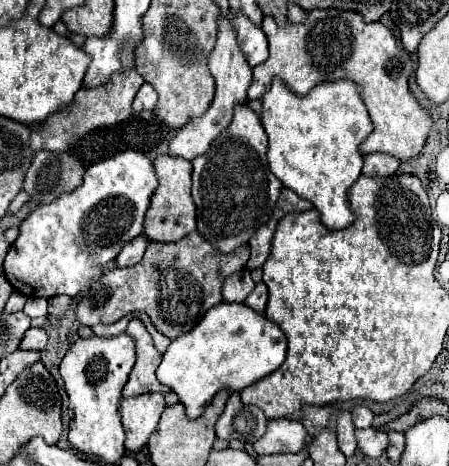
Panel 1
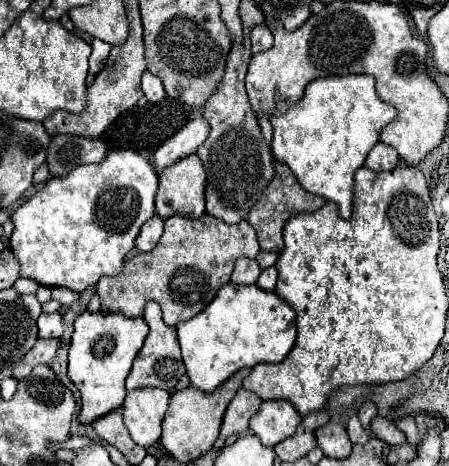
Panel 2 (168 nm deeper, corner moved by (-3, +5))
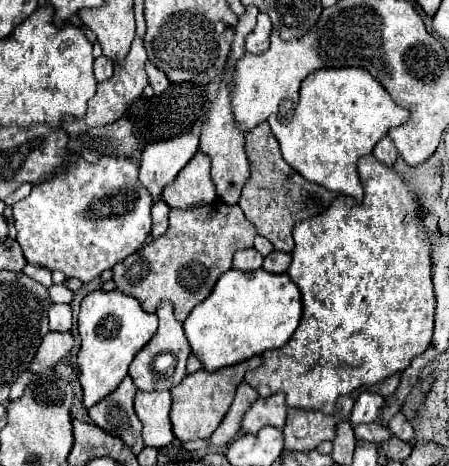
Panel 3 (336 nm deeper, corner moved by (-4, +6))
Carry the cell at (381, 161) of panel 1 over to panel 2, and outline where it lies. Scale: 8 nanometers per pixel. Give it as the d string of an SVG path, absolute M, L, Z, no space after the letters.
M377 143L377 145L369 151L369 155L367 155L367 159L365 159L365 167L373 169L373 171L377 171L377 173L379 173L379 171L391 171L391 169L397 167L397 163L399 163L397 151L395 151L393 147L385 145L385 143Z

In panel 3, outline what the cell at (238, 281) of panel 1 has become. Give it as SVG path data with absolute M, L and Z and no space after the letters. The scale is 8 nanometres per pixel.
M244 248L244 250L238 250L234 254L234 268L236 270L244 270L244 272L250 272L250 270L256 270L256 268L262 268L262 254L256 250L256 248Z

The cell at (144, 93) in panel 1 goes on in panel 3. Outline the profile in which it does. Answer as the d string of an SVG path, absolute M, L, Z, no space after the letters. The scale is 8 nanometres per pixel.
M150 60L146 62L146 72L148 72L148 78L150 78L150 86L154 88L154 94L162 94L170 84L166 74L162 70L158 70Z

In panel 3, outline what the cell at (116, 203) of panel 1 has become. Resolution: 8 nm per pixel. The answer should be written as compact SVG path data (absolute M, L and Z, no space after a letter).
M104 156L98 164L78 160L48 182L32 186L30 196L18 200L14 210L14 224L18 230L18 244L30 264L40 264L50 270L62 270L66 278L90 282L104 270L122 262L126 256L142 248L150 234L150 206L152 196L138 180L138 164L130 158Z

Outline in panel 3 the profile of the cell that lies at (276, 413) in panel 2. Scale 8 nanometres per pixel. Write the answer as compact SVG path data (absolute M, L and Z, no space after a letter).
M282 392L272 394L270 398L258 398L254 404L250 404L246 416L242 416L242 432L256 434L264 426L282 428L286 422L286 410Z

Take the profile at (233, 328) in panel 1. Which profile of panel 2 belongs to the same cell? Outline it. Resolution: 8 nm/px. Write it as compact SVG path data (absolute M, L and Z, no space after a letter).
M225 285L197 317L177 325L189 383L203 393L215 391L243 367L283 361L293 349L295 335L293 309L275 293L267 293L257 285Z

